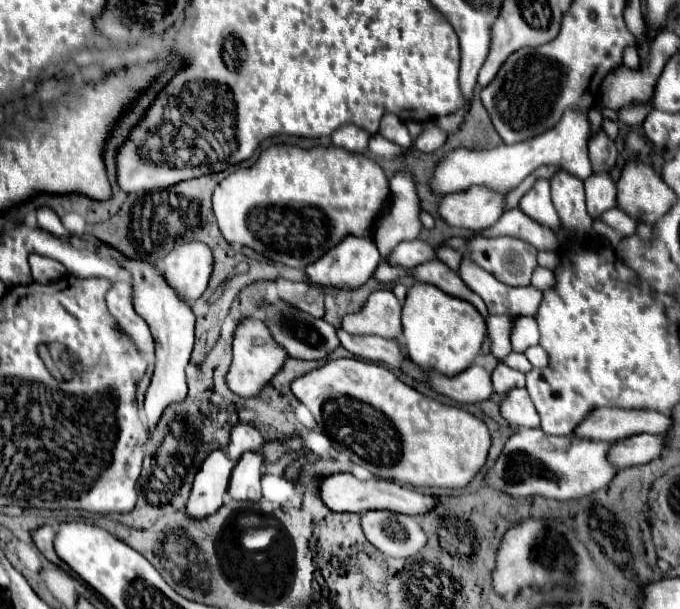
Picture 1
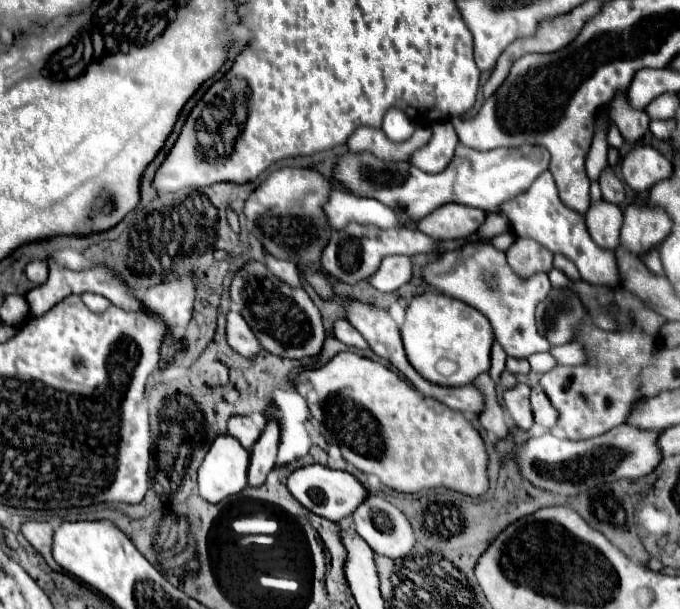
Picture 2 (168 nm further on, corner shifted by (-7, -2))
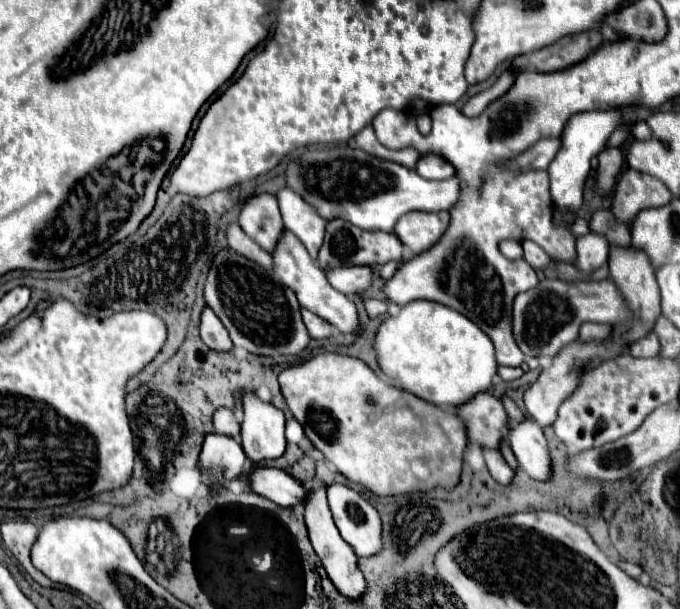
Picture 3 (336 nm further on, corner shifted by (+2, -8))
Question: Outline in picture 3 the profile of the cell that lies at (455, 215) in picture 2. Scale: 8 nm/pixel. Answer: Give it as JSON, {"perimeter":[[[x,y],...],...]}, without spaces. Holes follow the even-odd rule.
{"perimeter":[[[408,213],[402,221],[398,221],[394,233],[410,253],[418,255],[436,245],[448,225],[450,213]]]}

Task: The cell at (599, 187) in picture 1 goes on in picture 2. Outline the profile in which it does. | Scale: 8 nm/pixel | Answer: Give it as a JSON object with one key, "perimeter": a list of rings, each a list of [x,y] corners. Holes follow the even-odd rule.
{"perimeter":[[[607,201],[593,203],[591,209],[585,213],[587,229],[591,239],[607,251],[617,249],[619,245],[619,229],[623,225],[623,211],[617,205],[611,205]]]}

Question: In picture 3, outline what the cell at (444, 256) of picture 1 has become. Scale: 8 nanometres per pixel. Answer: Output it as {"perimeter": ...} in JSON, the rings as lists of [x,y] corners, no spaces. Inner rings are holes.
{"perimeter":[[[334,219],[326,227],[324,245],[318,253],[318,265],[328,271],[334,267],[352,267],[352,265],[384,265],[388,261],[400,261],[404,257],[404,245],[394,233],[370,233],[350,225],[348,221]]]}

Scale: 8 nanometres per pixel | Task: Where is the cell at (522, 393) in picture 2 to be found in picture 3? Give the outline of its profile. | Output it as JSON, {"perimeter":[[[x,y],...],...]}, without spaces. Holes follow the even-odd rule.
{"perimeter":[[[524,417],[522,421],[516,421],[508,425],[506,429],[510,447],[518,459],[518,465],[530,473],[530,477],[544,481],[550,475],[550,457],[548,457],[548,445],[542,429],[536,421],[530,417]]]}

